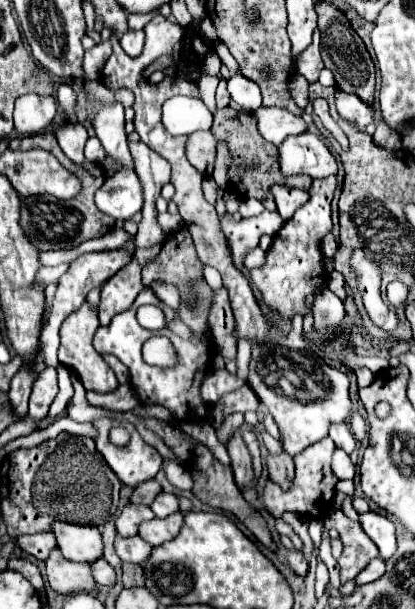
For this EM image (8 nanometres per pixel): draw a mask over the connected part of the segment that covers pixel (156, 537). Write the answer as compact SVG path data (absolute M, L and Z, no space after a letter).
M174 513L174 515L164 517L164 519L144 521L140 525L138 535L142 535L144 541L148 541L152 547L158 547L158 545L162 545L166 541L172 541L180 533L182 525L184 525L182 513Z

